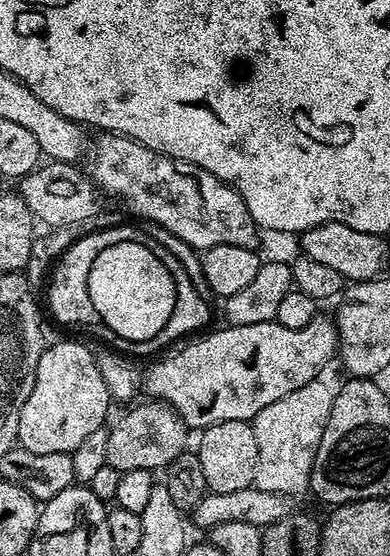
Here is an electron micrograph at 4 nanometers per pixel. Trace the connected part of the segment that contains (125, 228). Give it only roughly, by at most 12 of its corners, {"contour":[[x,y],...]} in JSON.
{"contour":[[117,223],[74,242],[55,258],[50,317],[97,324],[88,290],[94,259],[129,243],[136,225]]}

